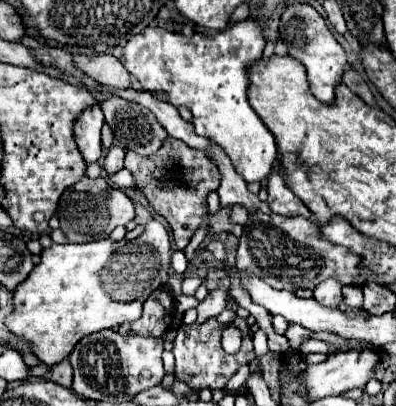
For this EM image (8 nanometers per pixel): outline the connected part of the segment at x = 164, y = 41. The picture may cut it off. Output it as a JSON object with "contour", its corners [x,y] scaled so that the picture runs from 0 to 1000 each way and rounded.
{"contour":[[[634,52],[593,57],[543,86],[508,86],[492,81],[487,91],[467,91],[457,81],[432,81],[407,67],[371,67],[356,81],[336,86],[321,111],[311,116],[306,155],[316,170],[351,195],[361,219],[371,224],[417,224],[427,234],[427,254],[442,264],[472,264],[487,278],[487,308],[497,333],[518,333],[548,357],[563,362],[563,372],[578,382],[583,401],[593,406],[593,421],[614,431],[624,451],[659,446],[684,426],[684,411],[699,392],[699,352],[689,328],[669,313],[659,288],[639,273],[629,259],[624,219],[629,219],[629,165],[649,150],[659,150],[669,116],[669,96],[659,86],[659,71]]]}

